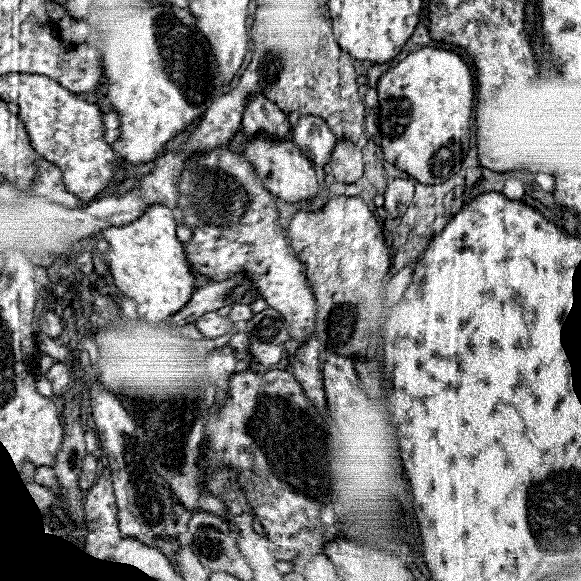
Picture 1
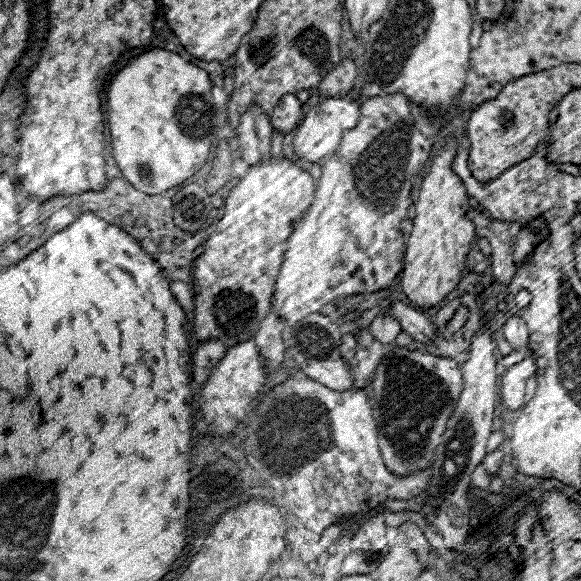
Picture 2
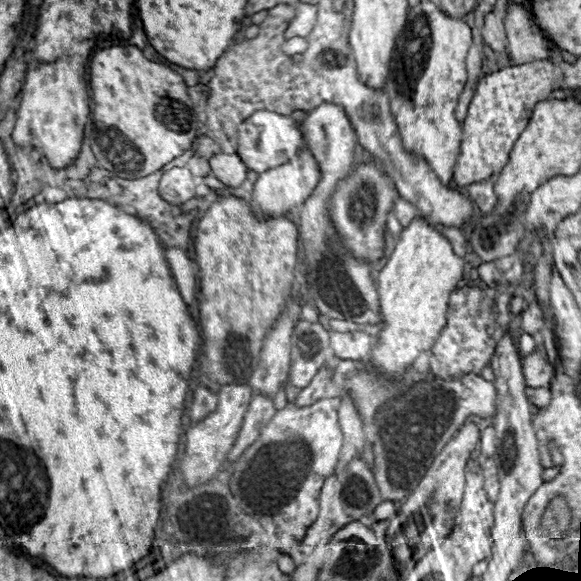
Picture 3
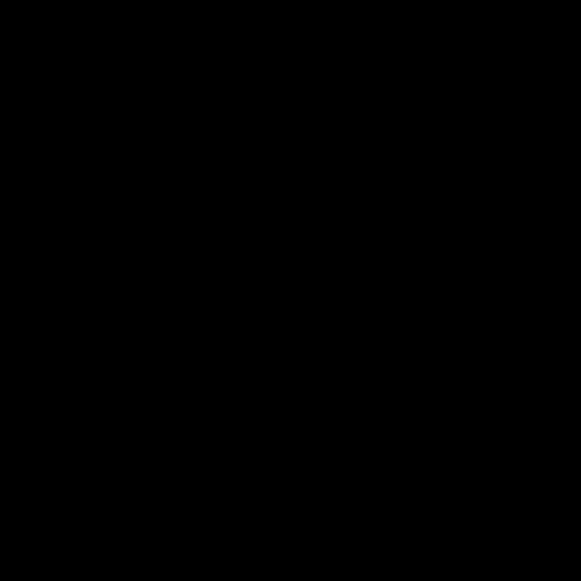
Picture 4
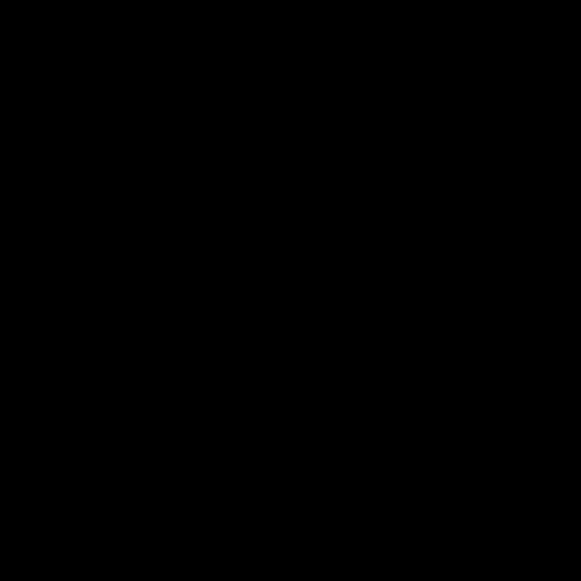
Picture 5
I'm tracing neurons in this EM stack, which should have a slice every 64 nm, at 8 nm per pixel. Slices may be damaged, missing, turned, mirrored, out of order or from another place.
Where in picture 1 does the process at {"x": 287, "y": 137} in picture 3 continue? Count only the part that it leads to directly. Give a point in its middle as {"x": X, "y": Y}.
{"x": 312, "y": 135}

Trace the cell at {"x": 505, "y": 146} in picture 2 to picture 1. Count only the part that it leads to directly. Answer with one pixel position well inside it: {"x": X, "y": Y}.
{"x": 65, "y": 130}

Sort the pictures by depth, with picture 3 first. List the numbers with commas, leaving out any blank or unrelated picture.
3, 1, 2

